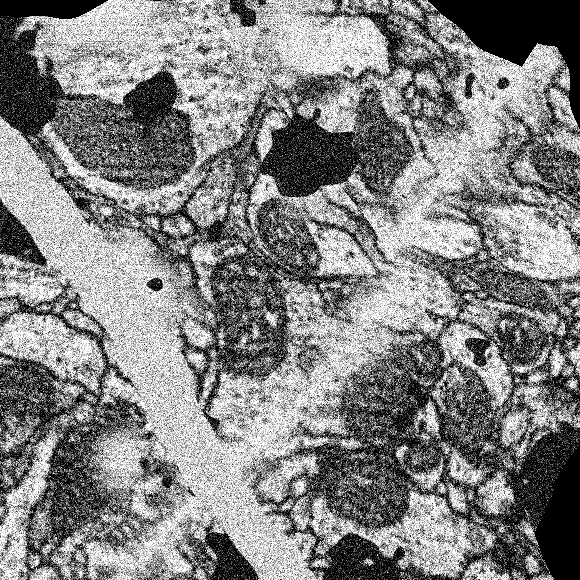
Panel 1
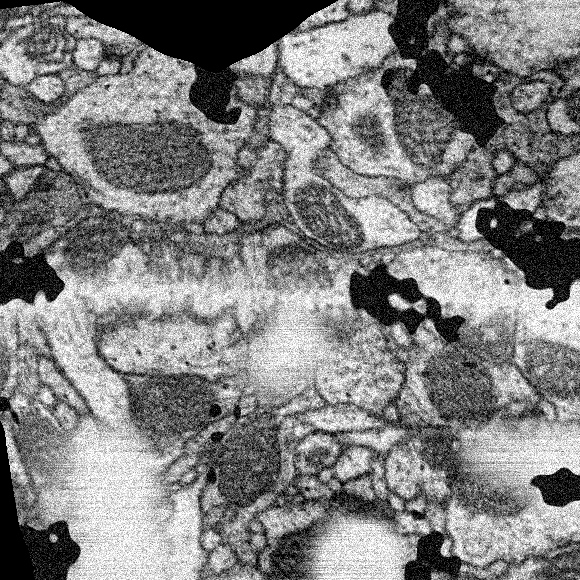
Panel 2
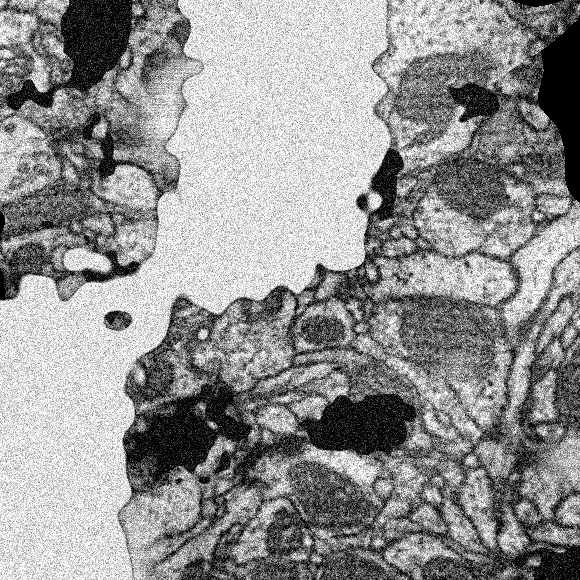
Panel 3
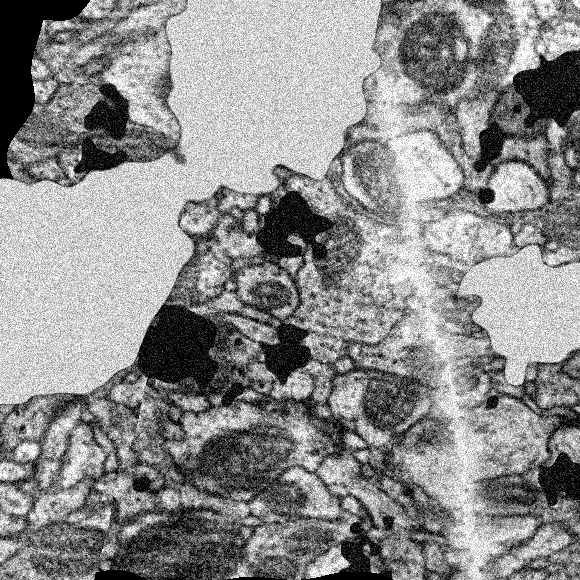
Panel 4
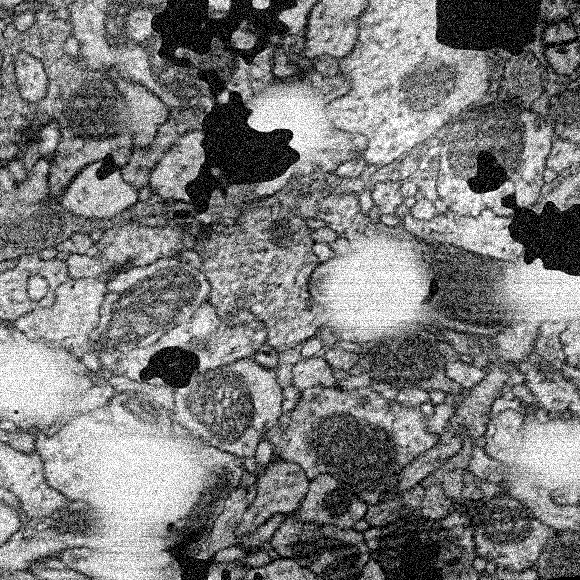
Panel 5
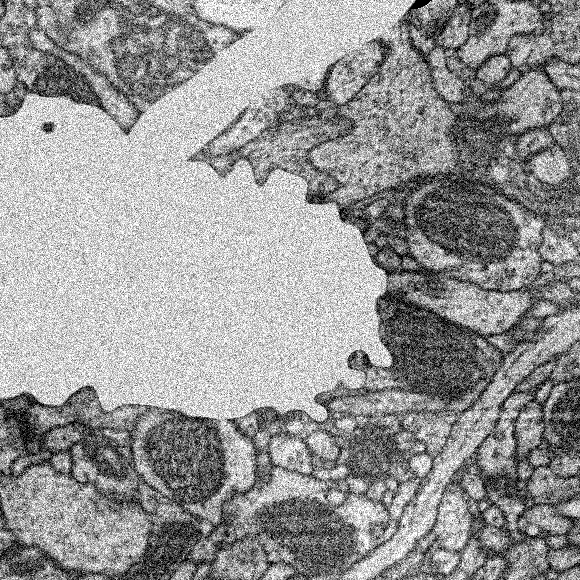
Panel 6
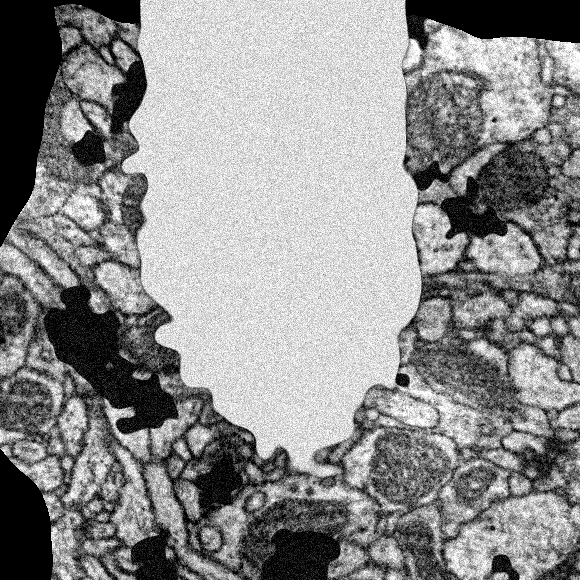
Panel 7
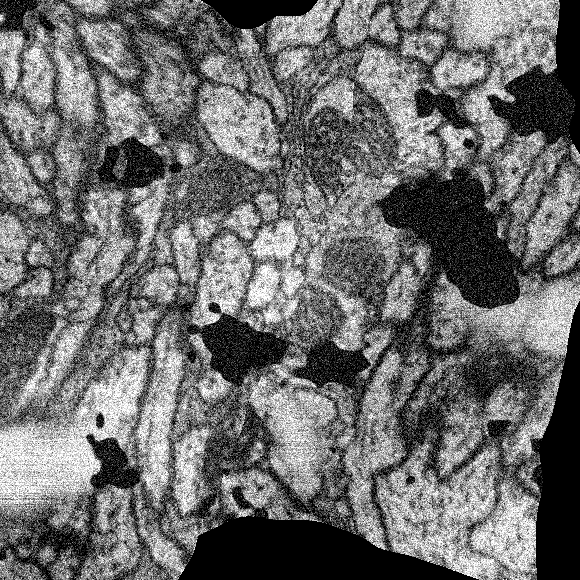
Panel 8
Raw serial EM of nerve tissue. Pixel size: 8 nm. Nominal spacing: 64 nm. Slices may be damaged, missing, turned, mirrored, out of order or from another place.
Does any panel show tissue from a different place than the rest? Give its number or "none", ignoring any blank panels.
8

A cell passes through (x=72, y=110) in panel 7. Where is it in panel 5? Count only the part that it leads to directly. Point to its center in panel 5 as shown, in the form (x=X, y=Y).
(x=564, y=58)

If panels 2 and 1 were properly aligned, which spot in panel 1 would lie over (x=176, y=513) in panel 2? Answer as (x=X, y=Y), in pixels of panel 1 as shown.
(x=7, y=520)

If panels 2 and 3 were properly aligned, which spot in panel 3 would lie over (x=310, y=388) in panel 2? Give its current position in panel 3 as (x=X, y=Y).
(x=301, y=350)

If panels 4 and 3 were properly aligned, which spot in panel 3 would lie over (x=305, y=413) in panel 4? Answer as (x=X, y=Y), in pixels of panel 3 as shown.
(x=267, y=443)

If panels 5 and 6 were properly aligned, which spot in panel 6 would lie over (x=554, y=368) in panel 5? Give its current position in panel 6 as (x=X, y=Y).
(x=500, y=454)

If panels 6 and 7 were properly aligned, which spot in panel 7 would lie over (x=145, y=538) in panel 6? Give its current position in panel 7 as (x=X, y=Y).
(x=442, y=543)

